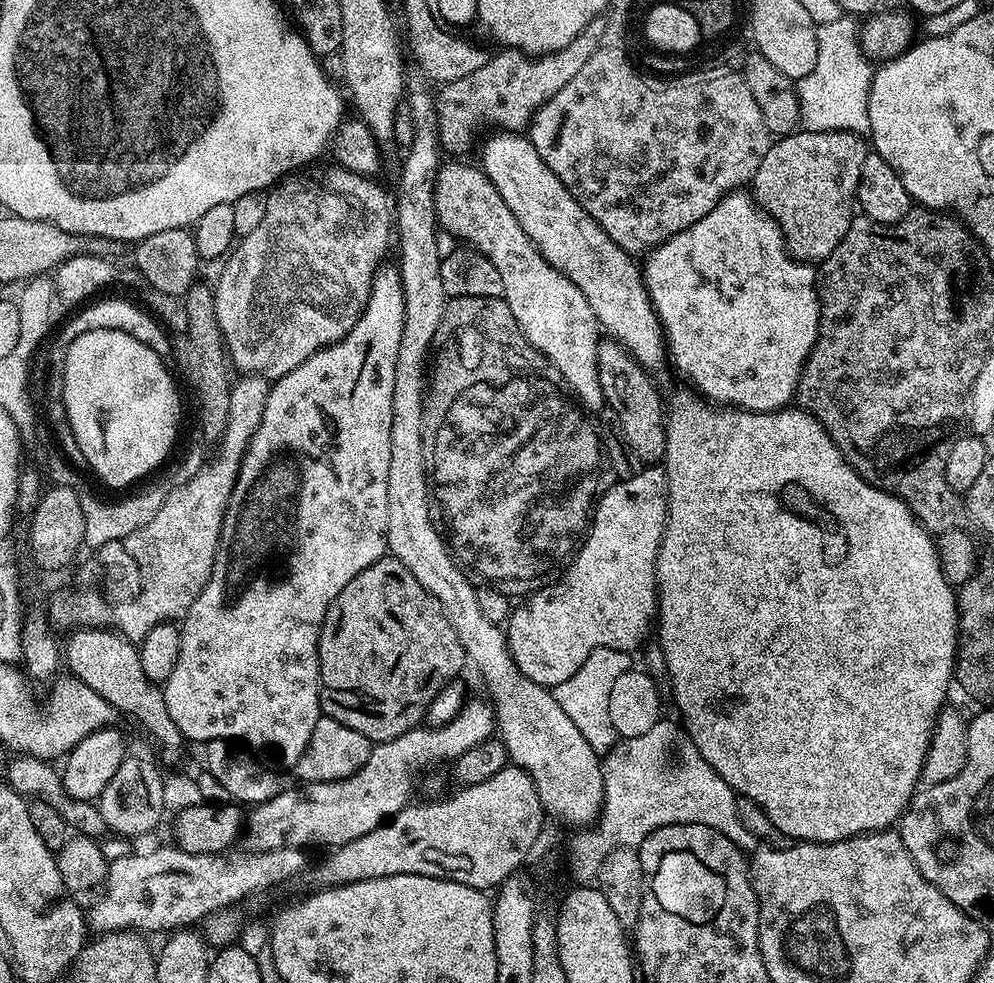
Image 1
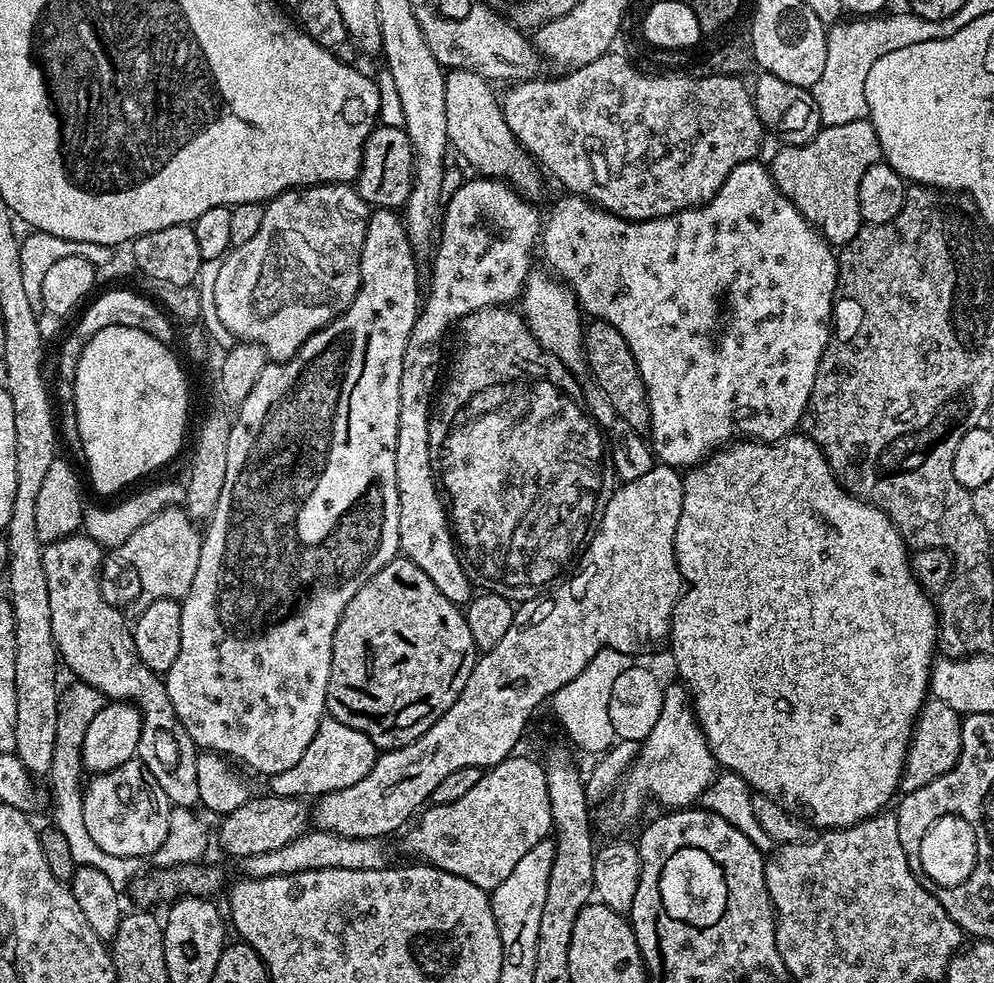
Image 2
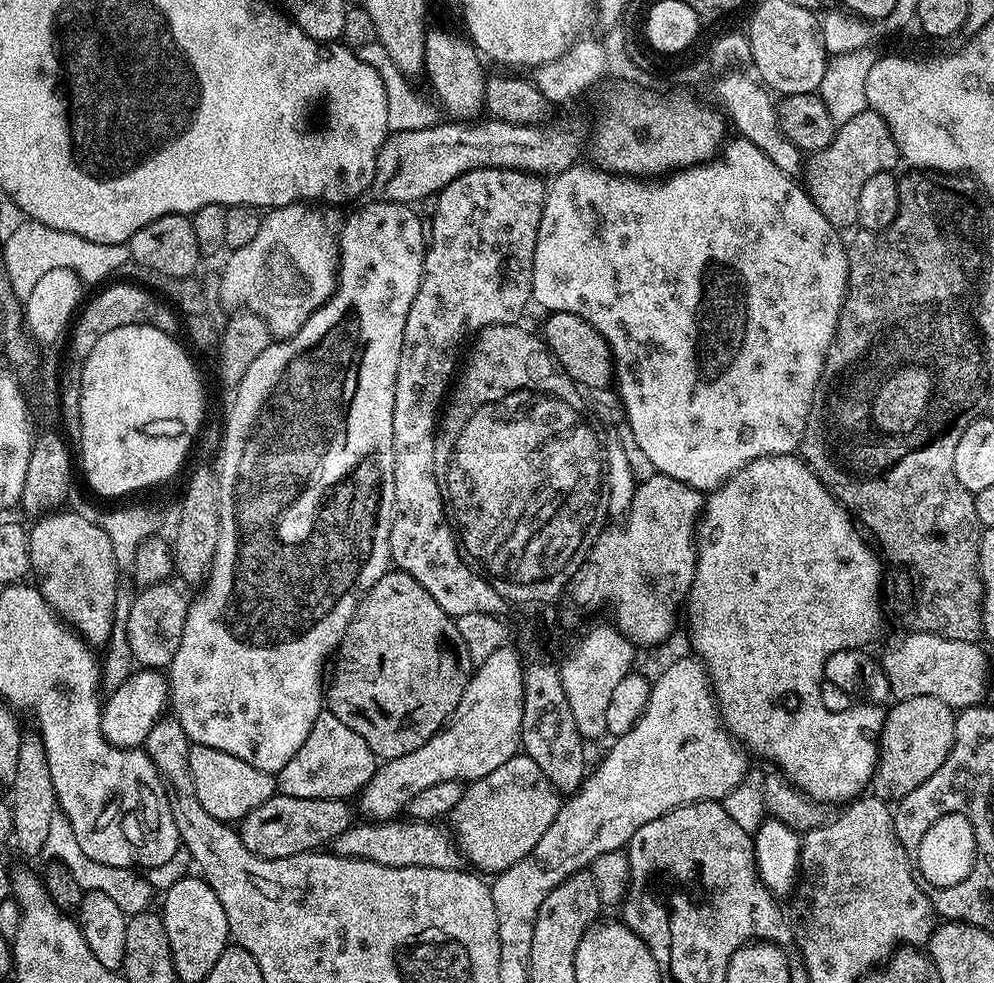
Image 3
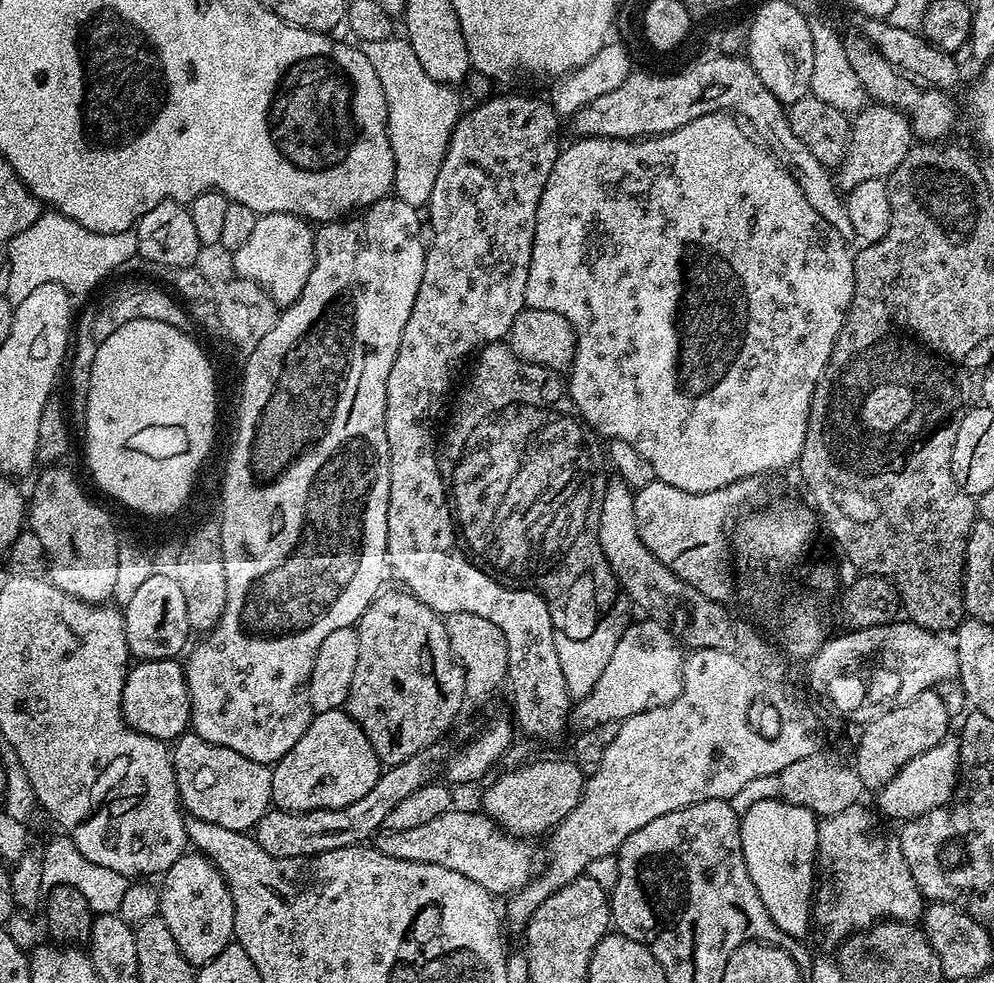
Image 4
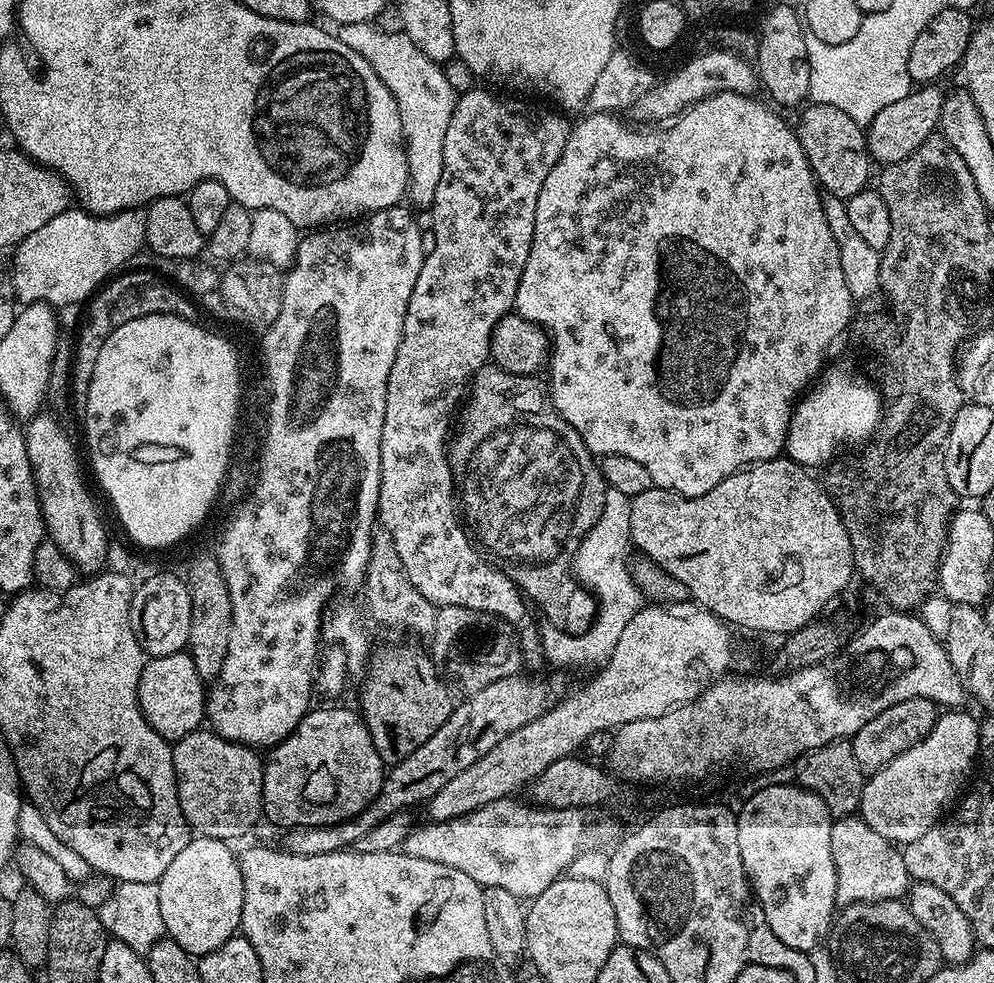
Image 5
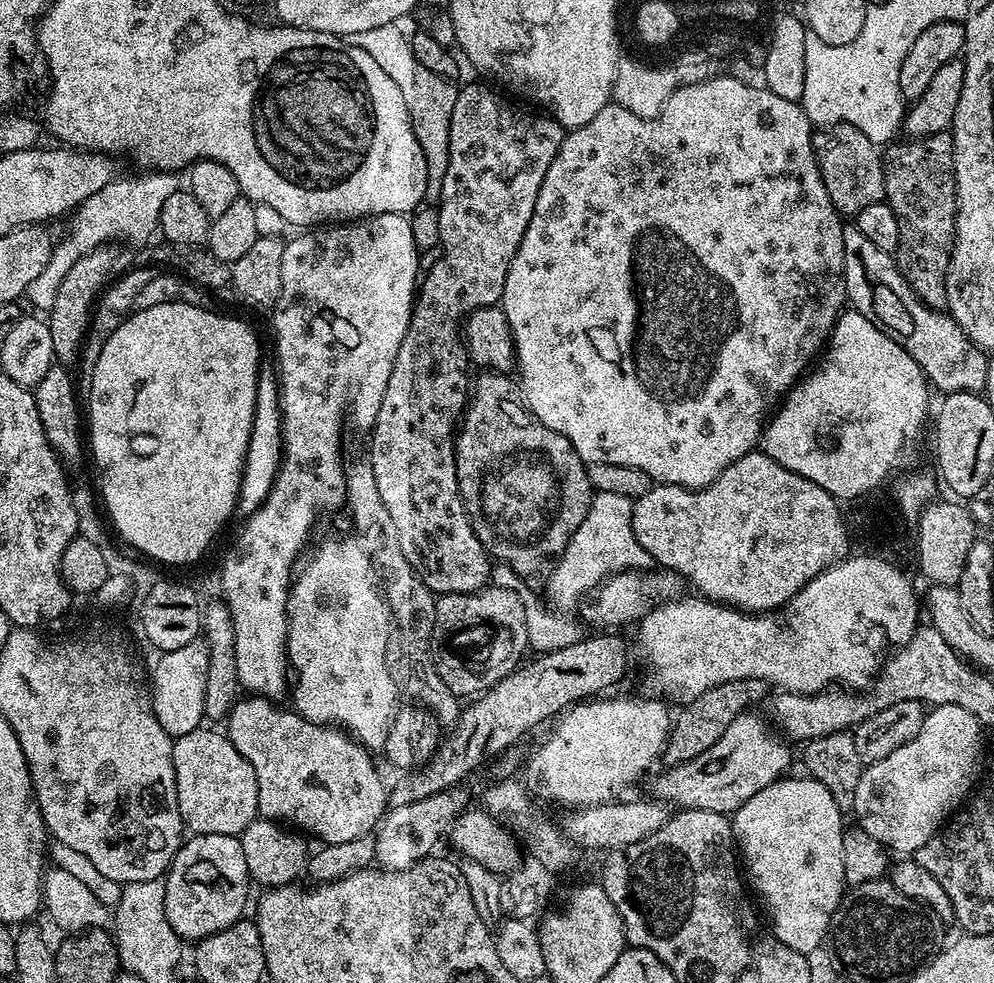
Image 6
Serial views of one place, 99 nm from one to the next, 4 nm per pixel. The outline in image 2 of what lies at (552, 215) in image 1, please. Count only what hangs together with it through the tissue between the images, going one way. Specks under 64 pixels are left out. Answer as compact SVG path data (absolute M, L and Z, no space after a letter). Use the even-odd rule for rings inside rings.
M452 70L445 75L446 82L446 134L449 145L460 151L460 156L472 168L477 168L484 178L503 180L512 185L521 196L536 198L540 192L541 169L514 138L510 126L506 126L504 109L498 96L492 93L493 85L486 78L466 70Z

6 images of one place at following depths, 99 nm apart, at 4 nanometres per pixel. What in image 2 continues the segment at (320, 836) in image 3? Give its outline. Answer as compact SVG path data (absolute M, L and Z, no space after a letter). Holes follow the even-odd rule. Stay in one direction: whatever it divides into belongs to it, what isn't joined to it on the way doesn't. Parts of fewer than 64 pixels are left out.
M253 795L238 810L227 813L219 821L220 844L232 856L247 858L254 854L266 854L270 850L282 850L288 842L294 842L310 828L310 808L303 799L295 796Z

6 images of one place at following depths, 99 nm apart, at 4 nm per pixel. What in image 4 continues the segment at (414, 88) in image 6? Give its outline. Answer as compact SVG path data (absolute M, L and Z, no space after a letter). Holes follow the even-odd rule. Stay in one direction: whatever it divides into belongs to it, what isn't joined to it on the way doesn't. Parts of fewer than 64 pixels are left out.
M407 39L359 41L358 47L370 66L374 66L388 103L388 141L396 167L392 183L394 194L409 206L423 209L432 197L434 182L448 153L448 142L462 115L457 89L434 82L434 78L422 70L422 62L418 62L418 54L414 54Z

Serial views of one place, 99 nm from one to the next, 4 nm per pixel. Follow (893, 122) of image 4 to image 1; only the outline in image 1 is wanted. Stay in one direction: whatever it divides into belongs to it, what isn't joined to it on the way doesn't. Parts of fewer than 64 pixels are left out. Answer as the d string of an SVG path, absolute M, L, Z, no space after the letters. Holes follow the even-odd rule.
M797 130L768 147L762 166L750 181L750 195L780 223L784 243L795 260L822 262L846 238L857 207L856 187L862 162L869 155L863 135L843 131Z

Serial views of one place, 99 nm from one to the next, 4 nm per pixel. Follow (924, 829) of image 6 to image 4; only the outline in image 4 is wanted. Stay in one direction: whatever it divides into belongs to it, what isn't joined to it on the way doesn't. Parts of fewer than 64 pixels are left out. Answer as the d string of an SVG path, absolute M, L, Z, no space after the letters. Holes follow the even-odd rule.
M945 738L938 746L926 750L926 754L918 754L918 758L902 766L900 773L890 778L890 782L886 782L886 786L875 793L877 804L875 807L879 815L889 821L892 819L903 822L926 814L929 808L947 804L958 783L959 758L959 743L952 738Z

